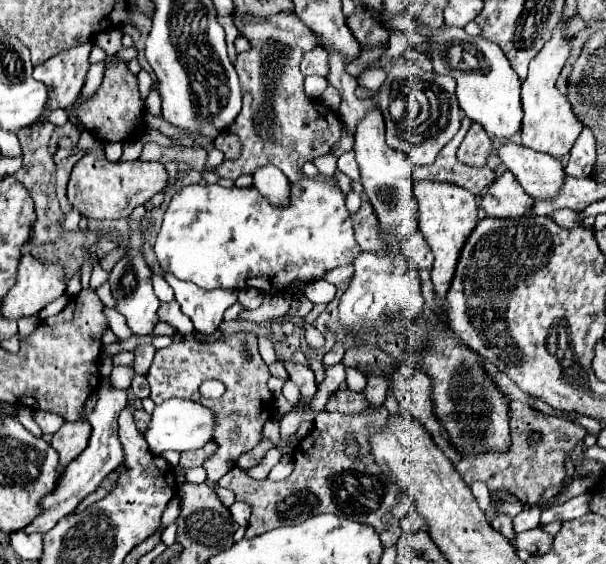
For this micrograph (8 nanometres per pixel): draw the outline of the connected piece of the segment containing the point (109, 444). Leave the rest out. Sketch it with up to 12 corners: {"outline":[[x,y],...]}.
{"outline":[[104,376],[88,422],[90,444],[66,466],[42,514],[46,534],[124,462],[118,414],[126,390]]}

